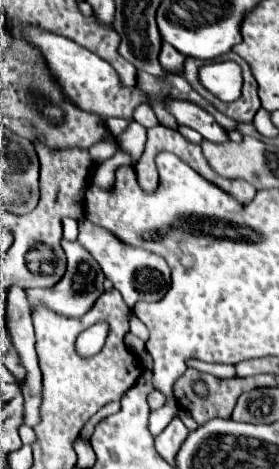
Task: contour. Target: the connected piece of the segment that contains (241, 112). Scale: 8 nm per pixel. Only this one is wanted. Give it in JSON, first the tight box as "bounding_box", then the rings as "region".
{"bounding_box":[221,52,260,123],"region":[[[228,52],[221,57],[225,60],[240,60],[242,66],[242,76],[244,76],[244,86],[242,86],[242,96],[236,102],[228,102],[226,108],[230,108],[230,117],[239,123],[251,123],[254,114],[260,108],[260,98],[258,98],[258,84],[250,72],[250,66],[234,52]]]}

